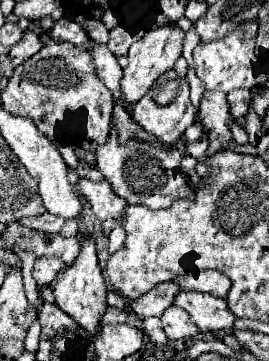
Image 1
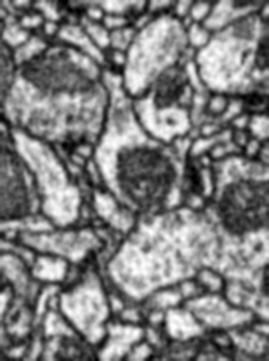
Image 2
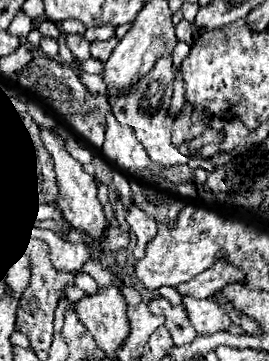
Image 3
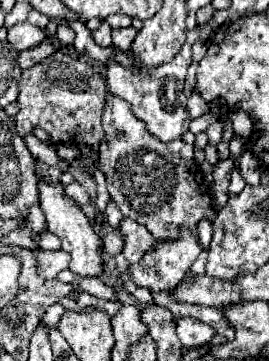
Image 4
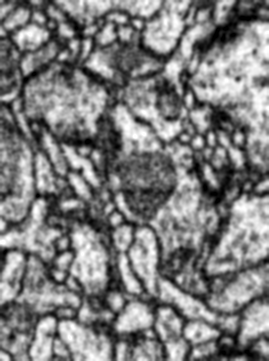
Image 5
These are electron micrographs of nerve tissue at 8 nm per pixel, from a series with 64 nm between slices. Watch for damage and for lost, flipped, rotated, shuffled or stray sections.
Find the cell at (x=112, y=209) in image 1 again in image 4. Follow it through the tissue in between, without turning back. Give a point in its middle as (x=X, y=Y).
(x=138, y=239)

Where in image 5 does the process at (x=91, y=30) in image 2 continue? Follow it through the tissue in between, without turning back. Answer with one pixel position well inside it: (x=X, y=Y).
(x=107, y=36)

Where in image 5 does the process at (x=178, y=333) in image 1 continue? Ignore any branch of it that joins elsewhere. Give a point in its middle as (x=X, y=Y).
(x=196, y=333)

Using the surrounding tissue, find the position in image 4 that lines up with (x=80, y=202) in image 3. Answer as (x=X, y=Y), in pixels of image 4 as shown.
(x=62, y=211)

